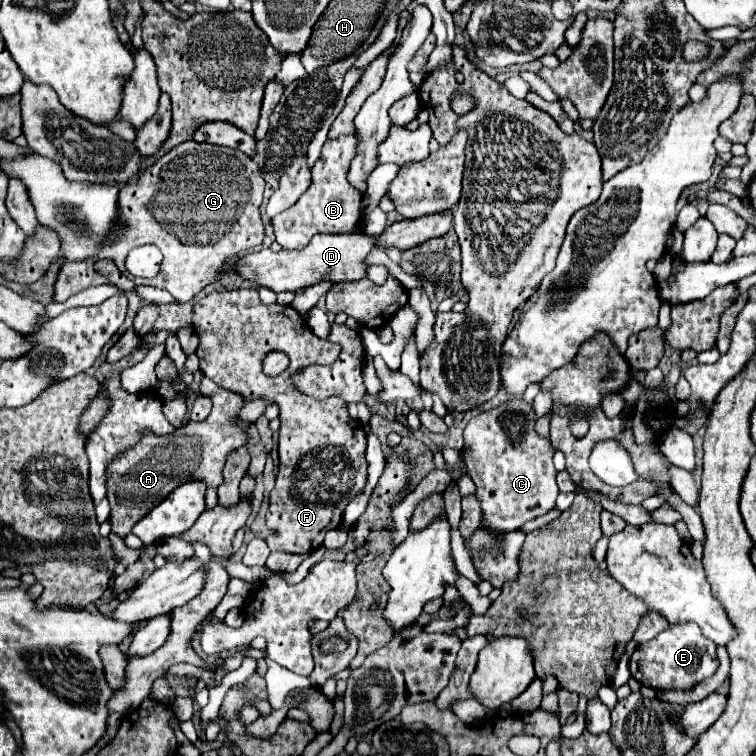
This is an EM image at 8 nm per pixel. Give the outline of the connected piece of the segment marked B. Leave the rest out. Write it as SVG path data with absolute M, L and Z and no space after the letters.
M344 136L324 142L322 154L312 166L312 184L306 190L306 194L300 196L300 200L294 206L272 218L276 242L282 248L286 250L304 248L314 234L322 234L322 232L346 234L358 230L362 194L356 192L356 188L346 180L350 162L356 156L356 142L358 142L356 136Z

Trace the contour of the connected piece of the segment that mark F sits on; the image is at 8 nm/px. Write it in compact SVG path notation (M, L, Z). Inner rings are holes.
M238 288L238 290L220 290L212 292L206 298L194 304L192 312L192 326L200 338L200 346L196 356L200 358L200 370L204 376L212 378L220 388L238 392L244 396L246 402L264 398L272 400L280 406L280 438L278 438L278 474L276 486L270 494L270 508L266 514L266 528L268 528L268 546L270 550L284 550L292 554L306 554L322 546L324 534L332 528L338 528L342 522L342 512L346 502L356 496L356 492L366 484L366 434L358 420L350 418L348 406L342 398L326 398L316 400L302 394L292 384L292 374L300 372L304 366L310 364L328 364L335 362L340 354L340 346L328 340L320 340L312 334L306 326L304 318L292 306L278 306L270 304L264 306L258 298L256 288ZM270 350L280 350L290 358L290 366L280 376L266 376L262 372L262 360Z

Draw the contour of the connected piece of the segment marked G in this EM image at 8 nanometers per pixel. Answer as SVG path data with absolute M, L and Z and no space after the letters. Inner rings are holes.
M194 140L174 146L172 150L168 150L168 154L164 154L148 170L144 170L144 174L140 174L134 184L130 182L120 190L118 208L120 208L120 218L124 220L124 232L120 234L120 238L114 244L106 246L96 258L88 258L84 262L62 262L62 270L56 280L54 300L64 302L88 286L104 284L106 282L104 276L98 274L94 268L94 264L102 258L114 260L118 270L126 274L124 260L128 252L144 244L154 244L162 250L164 260L162 260L160 274L150 280L142 280L134 276L130 278L136 284L148 284L148 286L168 290L178 302L192 300L208 284L214 284L220 278L228 258L240 258L242 256L240 252L246 252L262 244L264 240L264 222L260 216L262 194L264 194L264 178L262 178L260 166L252 158L248 158L244 152L230 150L216 144L200 144Z

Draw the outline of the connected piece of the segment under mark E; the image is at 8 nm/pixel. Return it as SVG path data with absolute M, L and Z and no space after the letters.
M692 622L670 624L664 634L658 634L652 642L638 646L630 656L632 676L656 690L688 690L700 680L712 676L718 670L716 644L700 634L700 628Z

